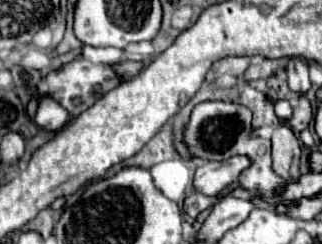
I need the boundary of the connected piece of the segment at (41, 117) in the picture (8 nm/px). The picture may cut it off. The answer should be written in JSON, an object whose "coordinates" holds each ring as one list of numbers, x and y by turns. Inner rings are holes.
{"coordinates":[[42,96,38,100,38,112,36,112,34,120,40,128,44,128,48,132,56,132,66,124,68,118,70,118,68,112,50,96]]}

